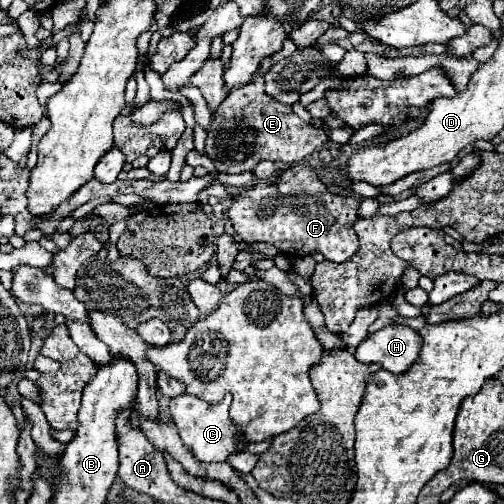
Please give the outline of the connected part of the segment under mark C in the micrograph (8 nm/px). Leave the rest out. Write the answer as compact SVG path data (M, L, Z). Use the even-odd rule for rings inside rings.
M183 393L179 397L171 399L169 411L173 417L173 423L179 429L179 435L183 439L183 443L187 447L191 447L193 455L203 461L203 463L211 463L211 461L227 461L229 455L233 455L239 449L239 443L249 443L245 439L245 433L239 429L239 425L235 425L229 417L229 405L231 405L231 395L225 395L221 401L217 403L205 403L199 401L197 397Z

